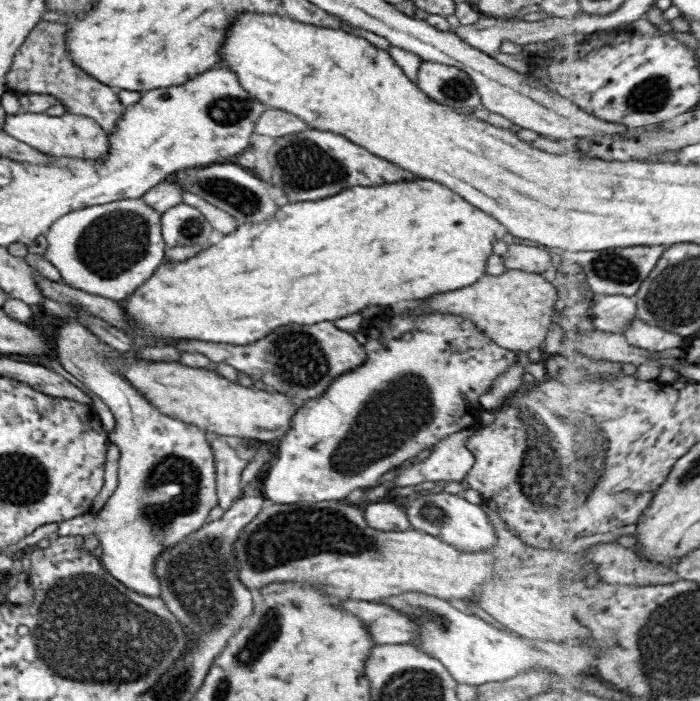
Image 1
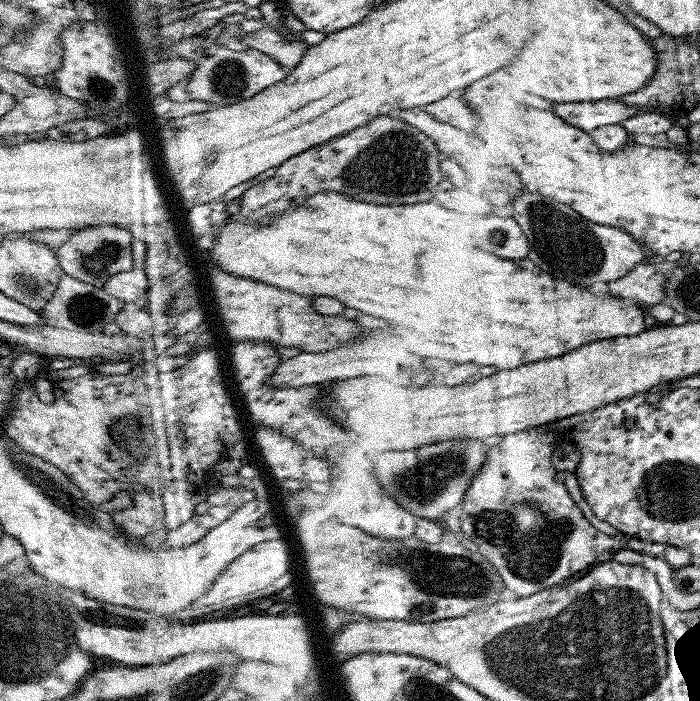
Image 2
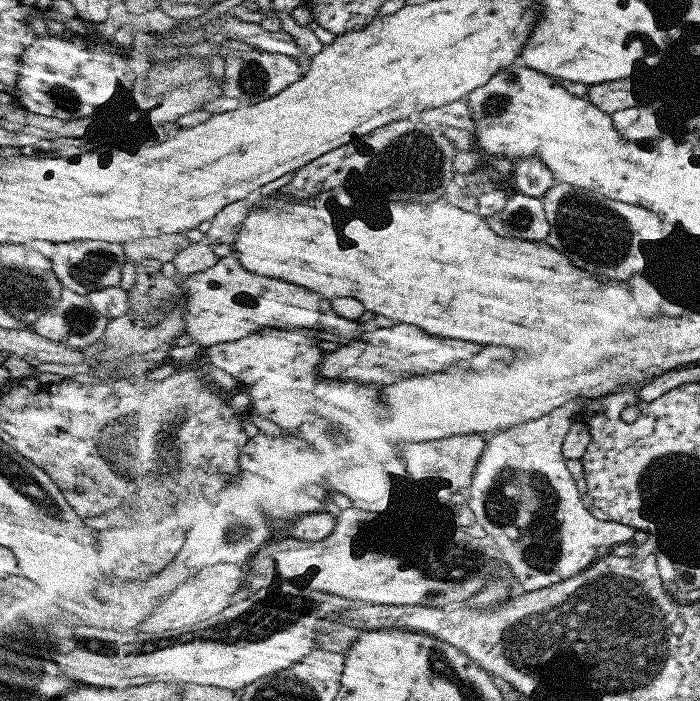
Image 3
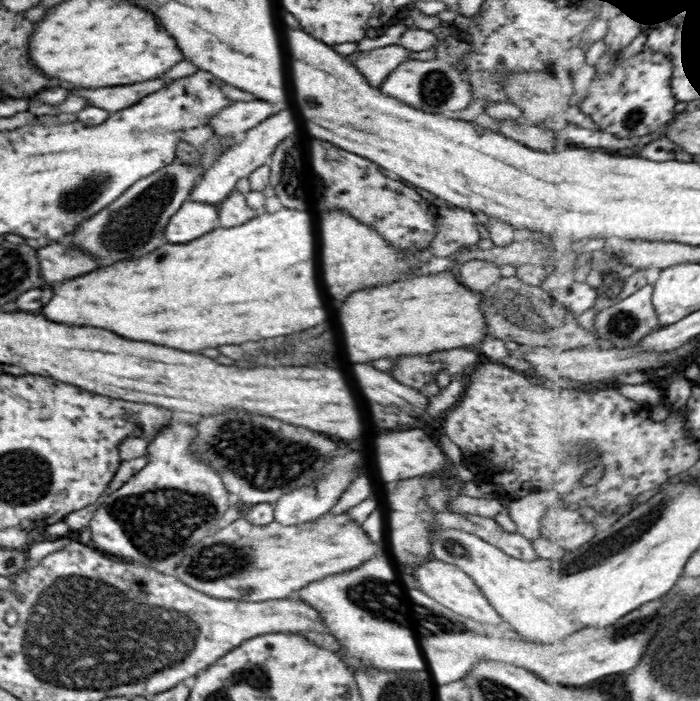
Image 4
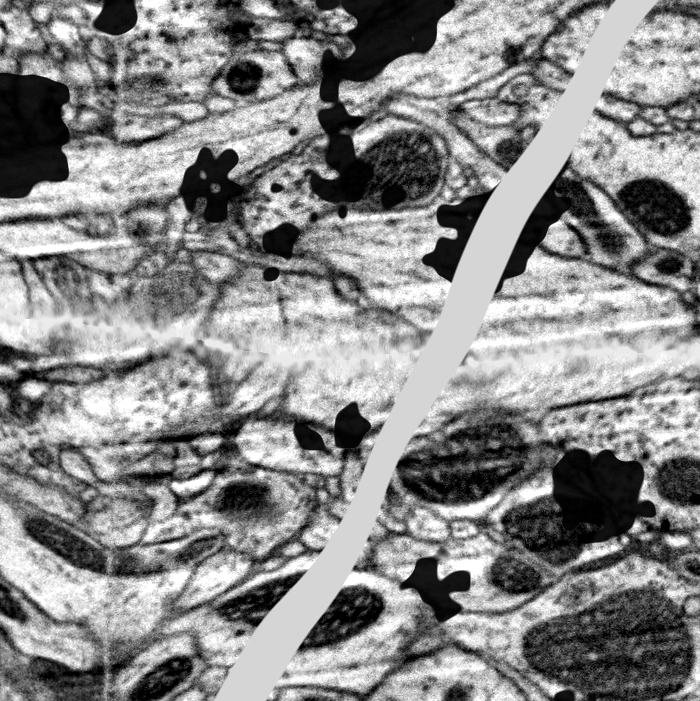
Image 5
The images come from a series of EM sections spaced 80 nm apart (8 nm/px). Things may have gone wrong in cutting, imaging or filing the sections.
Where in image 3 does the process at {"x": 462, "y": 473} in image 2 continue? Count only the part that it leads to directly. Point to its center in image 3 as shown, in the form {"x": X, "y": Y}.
{"x": 447, "y": 466}

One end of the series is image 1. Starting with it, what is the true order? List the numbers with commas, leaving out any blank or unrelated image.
1, 3, 2, 4, 5

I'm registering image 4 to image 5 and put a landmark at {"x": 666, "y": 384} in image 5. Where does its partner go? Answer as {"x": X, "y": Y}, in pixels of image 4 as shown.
{"x": 40, "y": 379}

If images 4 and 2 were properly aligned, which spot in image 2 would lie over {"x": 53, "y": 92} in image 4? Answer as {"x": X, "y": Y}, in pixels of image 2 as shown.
{"x": 644, "y": 108}

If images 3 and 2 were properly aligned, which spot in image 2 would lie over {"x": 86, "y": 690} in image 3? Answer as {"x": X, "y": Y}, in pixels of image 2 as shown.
{"x": 120, "y": 668}

